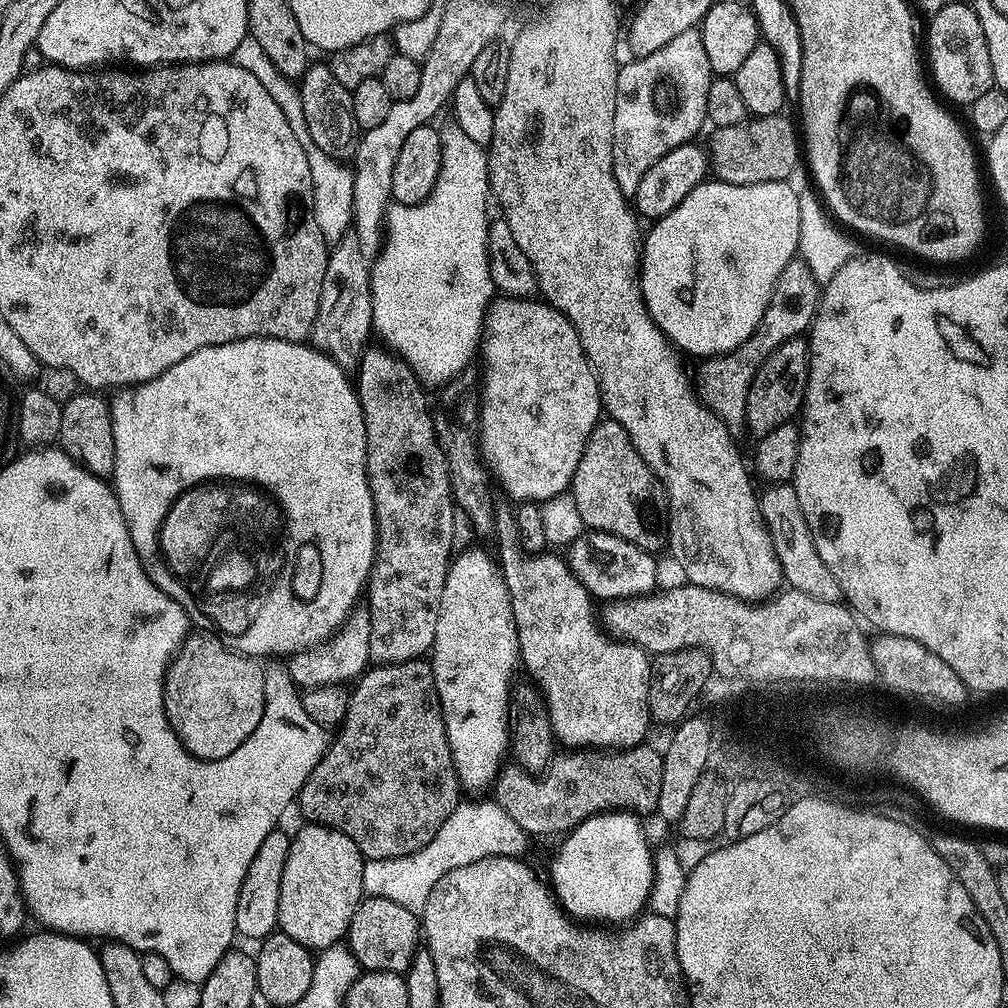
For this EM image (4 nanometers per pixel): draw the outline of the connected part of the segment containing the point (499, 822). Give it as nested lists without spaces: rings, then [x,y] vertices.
[[[465,799],[446,822],[442,822],[438,834],[422,846],[414,854],[406,854],[402,858],[382,858],[381,860],[365,860],[362,870],[362,886],[365,897],[377,896],[390,898],[390,902],[398,902],[398,906],[406,906],[406,910],[417,914],[423,913],[426,898],[430,898],[430,890],[450,870],[458,870],[458,866],[470,866],[470,862],[482,862],[487,856],[523,857],[528,848],[530,837],[524,832],[506,810],[497,804],[495,799]]]

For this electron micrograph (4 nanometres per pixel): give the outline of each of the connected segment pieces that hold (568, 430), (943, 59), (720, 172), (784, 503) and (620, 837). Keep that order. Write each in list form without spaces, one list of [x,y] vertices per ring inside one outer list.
[[[501,295],[493,299],[488,306],[488,313],[484,315],[484,331],[478,349],[479,359],[484,359],[482,367],[482,387],[479,389],[479,421],[478,445],[482,463],[490,473],[491,479],[515,502],[543,502],[554,498],[558,494],[569,491],[574,470],[578,470],[578,462],[582,458],[582,450],[586,450],[586,442],[594,430],[594,426],[602,419],[602,405],[600,402],[600,383],[596,381],[596,371],[592,363],[586,358],[582,350],[582,342],[574,330],[574,326],[562,315],[557,308],[540,298],[525,298],[523,296]]]
[[[957,2],[954,6],[942,6],[942,10],[931,13],[929,20],[932,21],[928,24],[926,60],[930,65],[931,79],[945,101],[953,100],[956,104],[969,106],[994,87],[990,53],[986,51],[986,37],[982,35],[978,14],[972,9],[971,3]]]
[[[784,114],[749,118],[738,126],[716,128],[713,133],[710,172],[715,179],[727,184],[746,186],[758,182],[787,181],[798,166],[796,159],[802,156],[797,125],[795,128]]]
[[[790,486],[769,488],[772,488],[769,492],[759,493],[760,513],[764,525],[768,528],[787,587],[794,592],[810,594],[810,598],[819,598],[822,602],[841,603],[844,600],[842,586],[838,586],[838,578],[830,574],[826,562],[818,558],[818,550],[814,546],[810,526],[806,526],[806,514],[802,514],[802,506],[798,506],[798,494]]]
[[[631,812],[591,816],[563,837],[564,845],[552,864],[551,885],[557,899],[577,919],[628,920],[645,911],[652,884],[653,849],[648,849],[641,817]]]

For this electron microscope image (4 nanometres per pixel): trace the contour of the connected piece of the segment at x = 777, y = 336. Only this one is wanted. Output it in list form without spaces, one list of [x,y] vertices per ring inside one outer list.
[[[794,258],[786,262],[786,270],[778,274],[778,282],[774,282],[774,294],[770,294],[770,302],[766,306],[766,314],[762,314],[762,322],[733,352],[724,356],[714,356],[707,361],[708,364],[698,376],[698,388],[702,393],[704,402],[729,426],[744,424],[744,411],[746,398],[750,390],[750,382],[754,382],[754,374],[782,346],[782,342],[803,337],[812,326],[816,317],[816,308],[820,304],[822,284],[816,273],[807,265],[806,260]]]

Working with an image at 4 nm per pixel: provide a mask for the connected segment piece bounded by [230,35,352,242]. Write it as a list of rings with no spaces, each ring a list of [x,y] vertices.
[[[250,35],[245,36],[242,42],[238,42],[238,48],[230,57],[232,63],[242,66],[242,70],[247,70],[262,82],[270,98],[274,98],[275,104],[282,109],[282,114],[286,114],[286,122],[290,122],[290,130],[294,130],[294,138],[298,138],[302,150],[306,150],[306,162],[310,162],[310,178],[314,186],[314,219],[318,224],[324,224],[328,228],[328,241],[339,241],[340,237],[348,231],[350,227],[350,217],[352,214],[352,169],[347,163],[335,160],[332,156],[322,154],[318,146],[314,146],[314,138],[310,138],[310,130],[306,130],[306,118],[302,114],[302,98],[300,89],[293,81],[288,80],[270,62],[270,58],[262,51],[262,46],[254,42]]]

